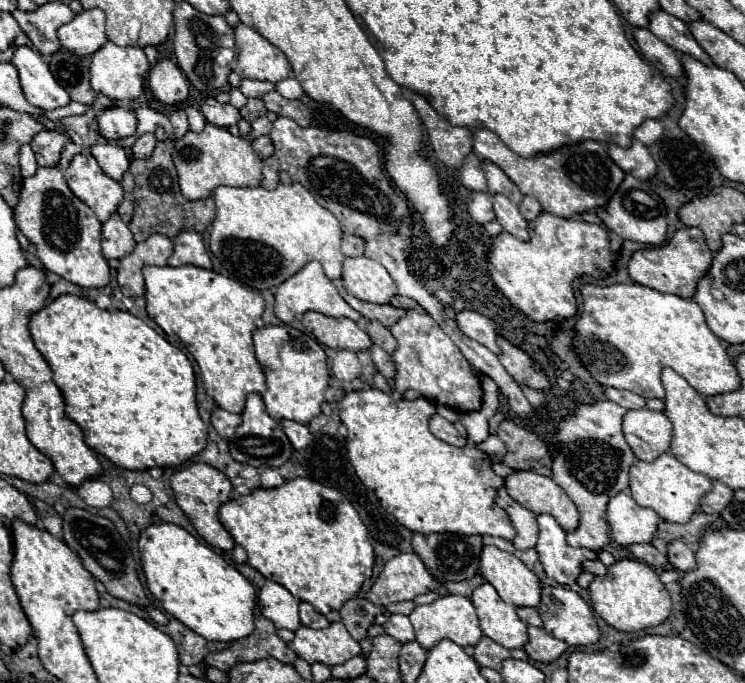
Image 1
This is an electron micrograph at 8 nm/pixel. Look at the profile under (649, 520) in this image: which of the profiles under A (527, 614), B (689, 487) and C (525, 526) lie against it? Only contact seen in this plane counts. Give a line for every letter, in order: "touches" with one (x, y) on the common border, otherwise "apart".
A: apart
B: touches (643, 506)
C: apart

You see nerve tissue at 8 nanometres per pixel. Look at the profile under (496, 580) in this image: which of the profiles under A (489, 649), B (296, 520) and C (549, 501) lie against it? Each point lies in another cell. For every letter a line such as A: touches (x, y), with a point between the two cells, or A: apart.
A: apart
B: apart
C: apart

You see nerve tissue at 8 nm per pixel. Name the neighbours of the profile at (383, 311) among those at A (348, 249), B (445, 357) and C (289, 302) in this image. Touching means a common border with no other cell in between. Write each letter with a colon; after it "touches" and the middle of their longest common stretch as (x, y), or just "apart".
A: apart
B: touches (398, 319)
C: touches (350, 305)

